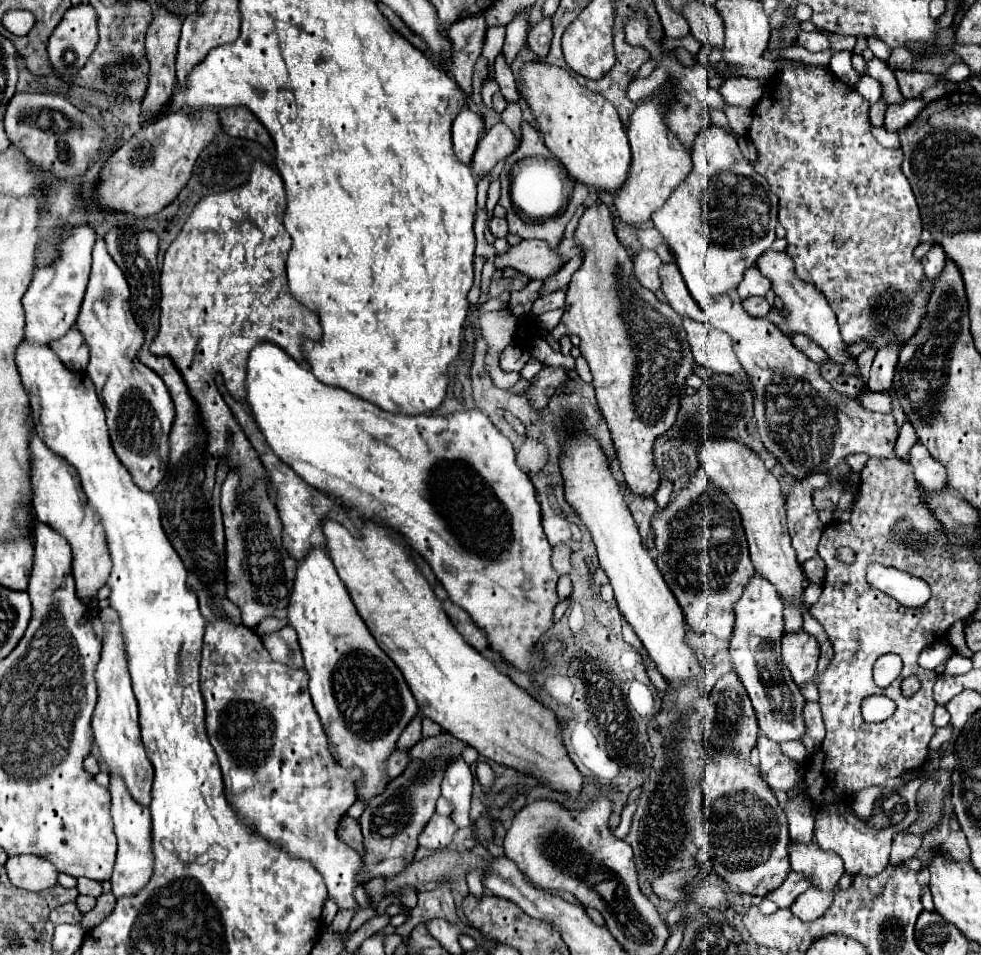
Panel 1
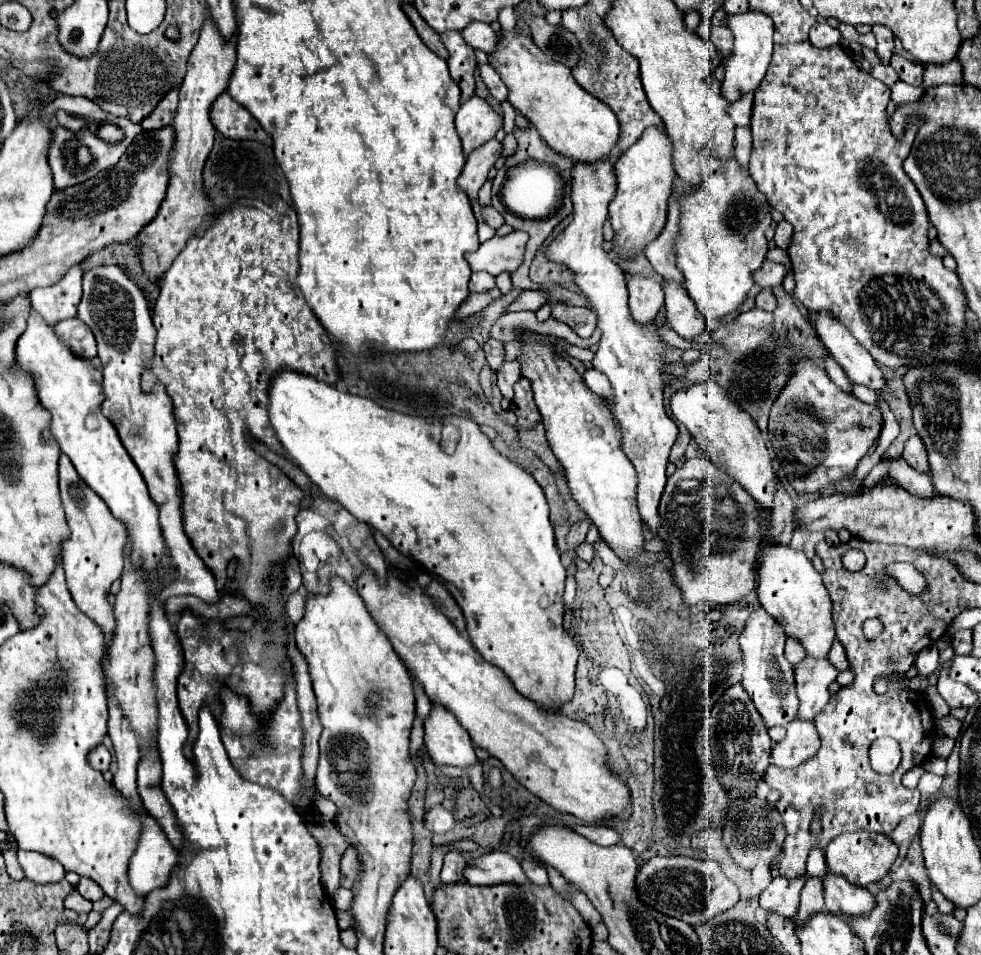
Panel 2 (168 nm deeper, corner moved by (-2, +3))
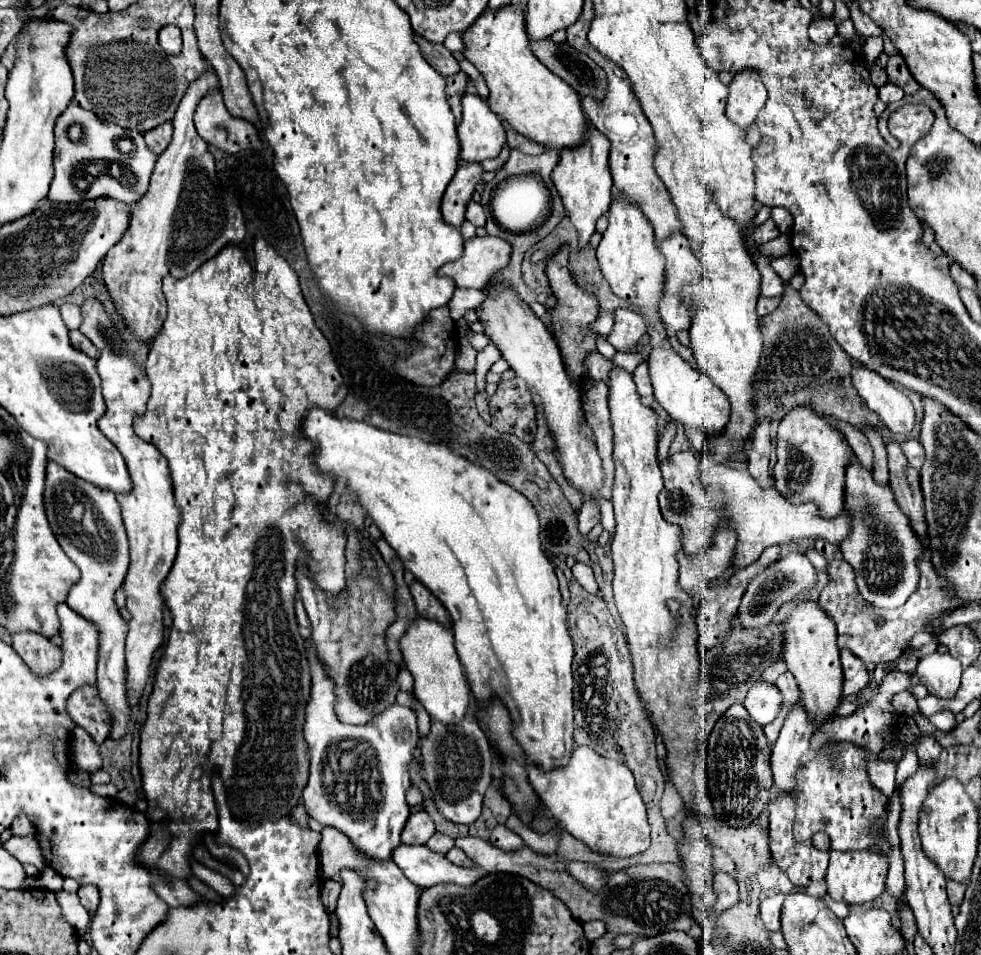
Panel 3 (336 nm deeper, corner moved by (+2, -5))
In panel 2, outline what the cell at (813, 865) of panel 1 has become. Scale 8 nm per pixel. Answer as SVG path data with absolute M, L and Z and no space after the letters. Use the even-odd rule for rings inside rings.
M827 872L823 878L825 886L825 910L843 916L849 924L855 916L865 916L877 906L877 898L867 888L857 888L849 884L843 876Z

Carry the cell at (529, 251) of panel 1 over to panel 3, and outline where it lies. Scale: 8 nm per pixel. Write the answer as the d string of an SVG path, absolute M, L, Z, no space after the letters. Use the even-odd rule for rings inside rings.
M483 236L465 240L463 258L455 262L447 262L439 268L441 274L455 278L459 288L481 288L485 290L491 278L509 266L511 260L511 244L503 238Z

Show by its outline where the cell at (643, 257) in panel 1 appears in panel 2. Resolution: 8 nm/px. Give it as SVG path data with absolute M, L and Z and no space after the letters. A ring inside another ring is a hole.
M633 276L631 280L627 280L627 290L629 290L629 310L633 320L637 320L639 324L653 322L663 306L661 284L653 278Z

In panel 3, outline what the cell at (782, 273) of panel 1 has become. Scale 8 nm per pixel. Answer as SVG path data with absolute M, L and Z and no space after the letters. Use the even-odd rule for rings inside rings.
M853 362L851 380L869 410L879 414L891 432L909 434L915 424L915 410L909 398L877 372Z

